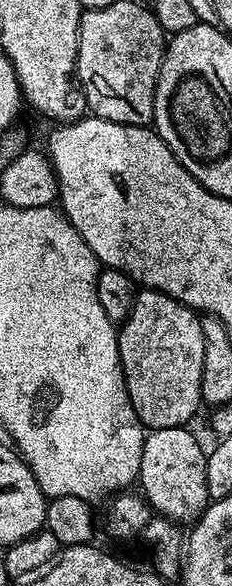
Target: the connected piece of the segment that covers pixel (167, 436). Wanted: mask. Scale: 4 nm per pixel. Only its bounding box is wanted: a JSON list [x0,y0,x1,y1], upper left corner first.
[137,427,211,523]

